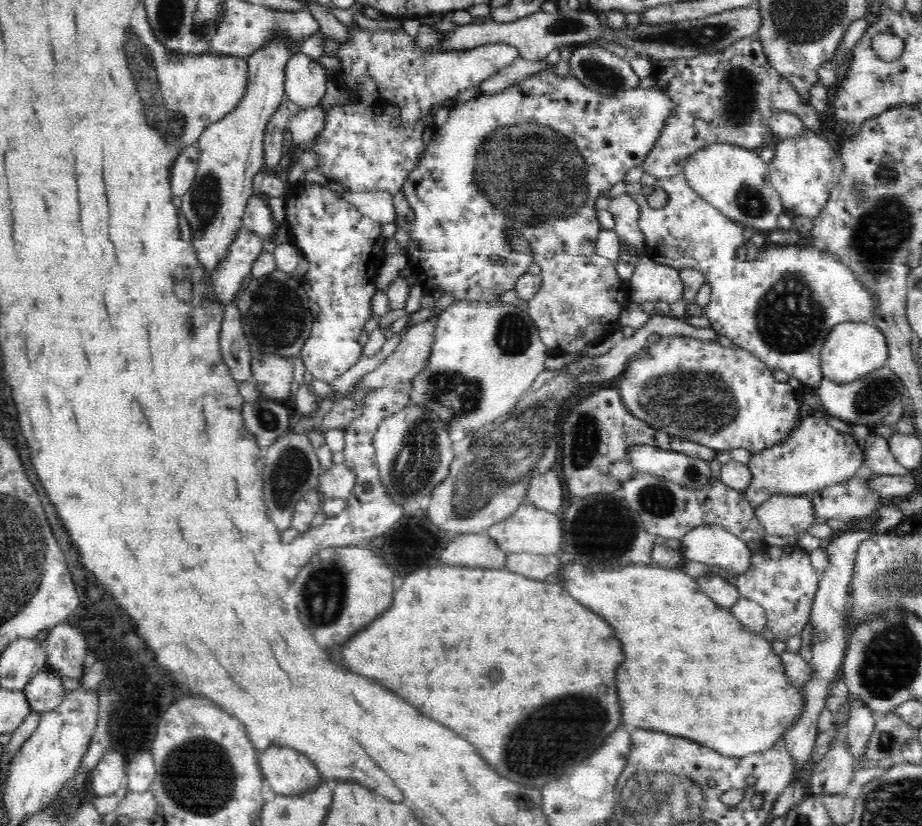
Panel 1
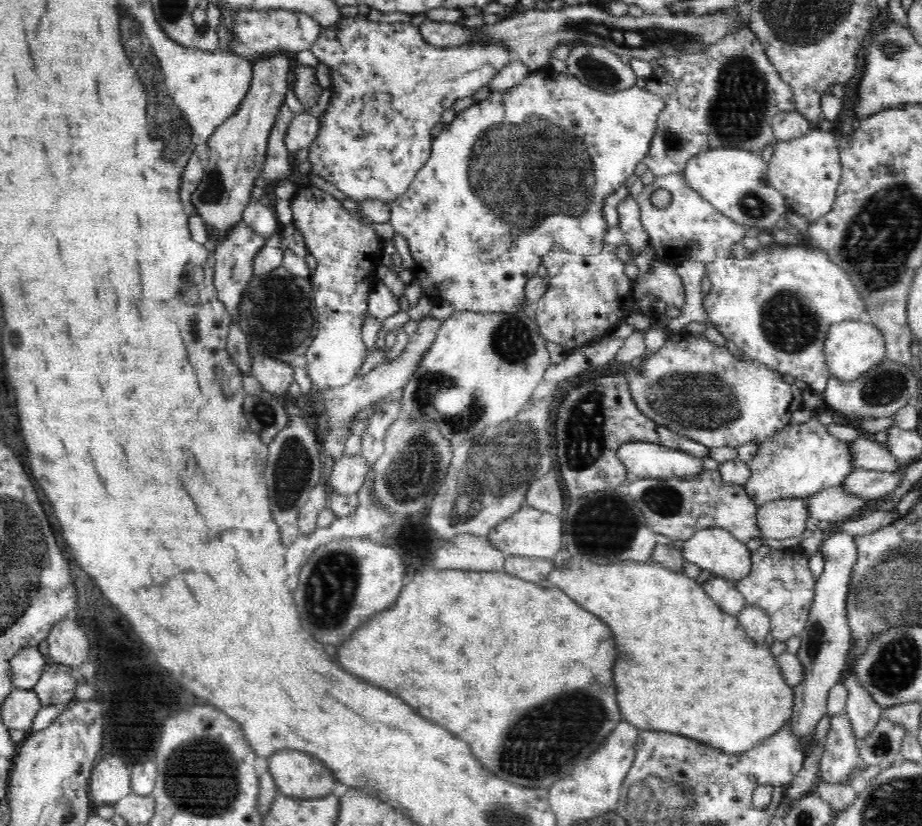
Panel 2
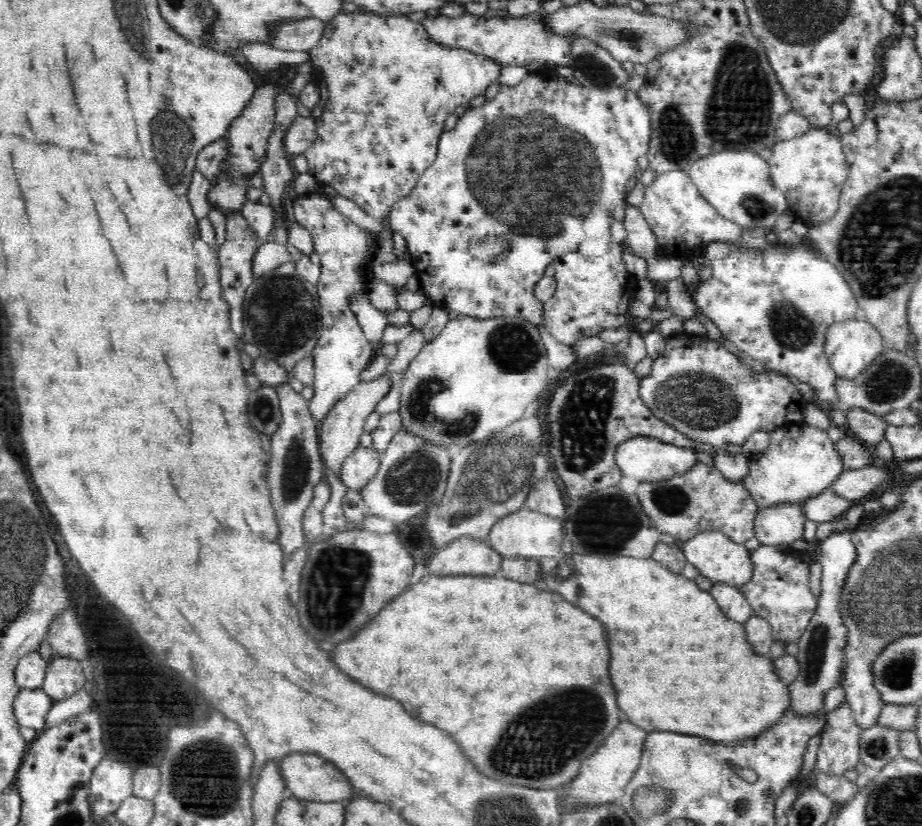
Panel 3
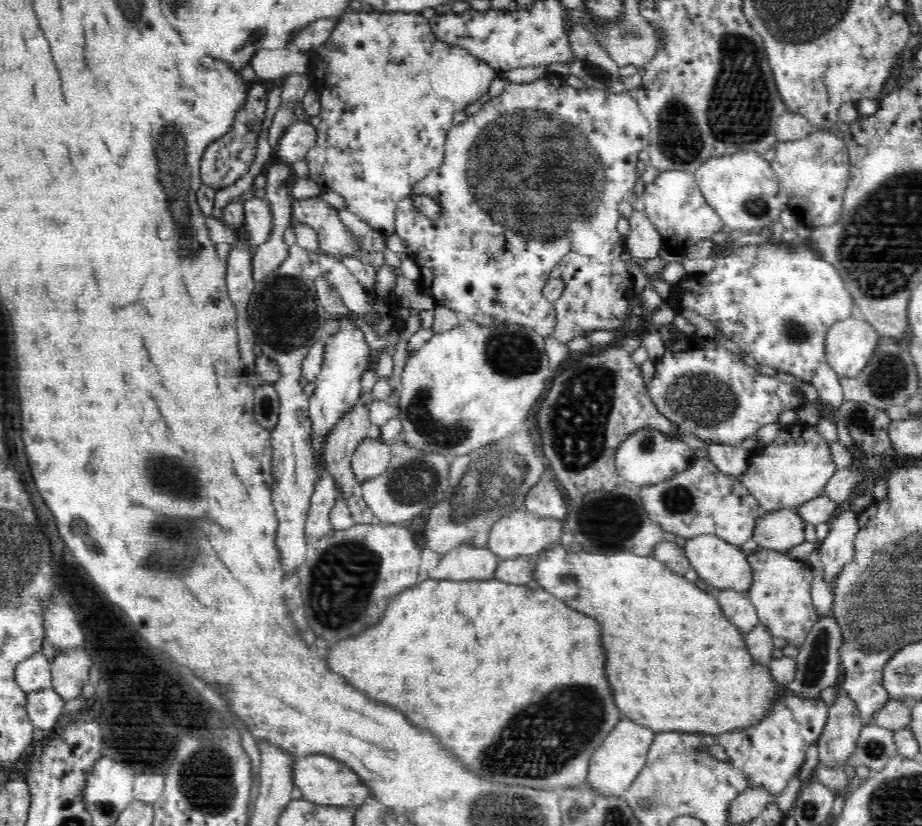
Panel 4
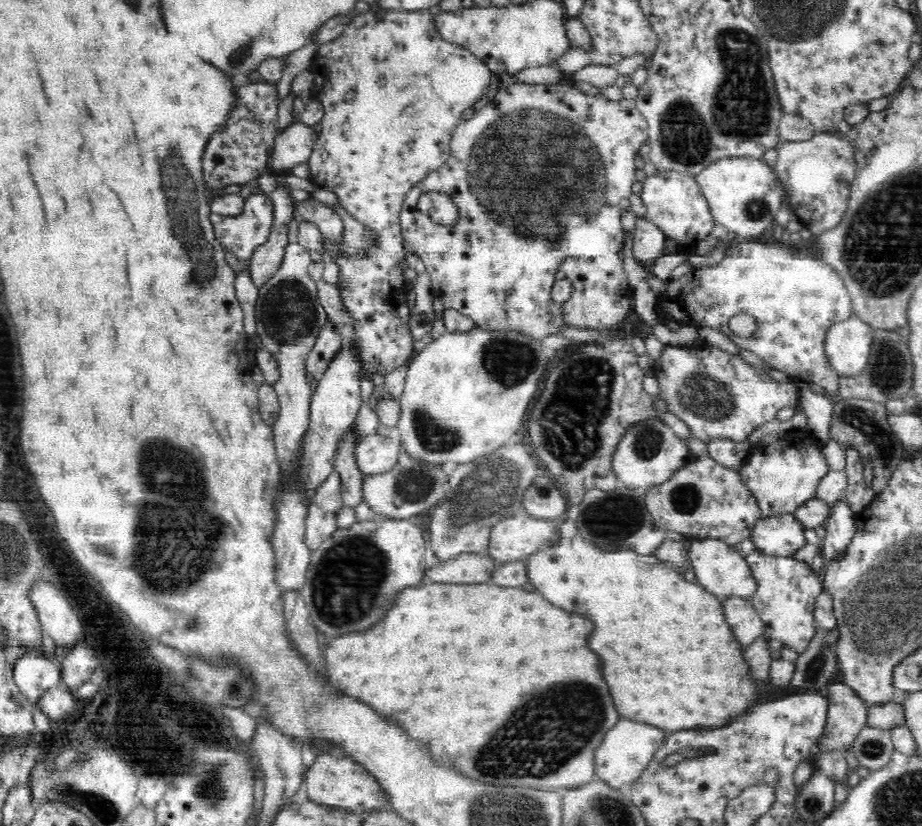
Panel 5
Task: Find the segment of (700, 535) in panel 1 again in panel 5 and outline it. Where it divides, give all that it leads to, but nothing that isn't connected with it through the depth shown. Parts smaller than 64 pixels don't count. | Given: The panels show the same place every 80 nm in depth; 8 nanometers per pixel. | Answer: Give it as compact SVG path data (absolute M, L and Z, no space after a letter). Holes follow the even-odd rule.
M719 539L696 540L690 546L688 555L697 583L709 594L718 597L718 600L721 600L721 602L730 597L750 602L753 594L757 593L756 580L751 573L748 563L738 552L735 552L733 546L725 544Z

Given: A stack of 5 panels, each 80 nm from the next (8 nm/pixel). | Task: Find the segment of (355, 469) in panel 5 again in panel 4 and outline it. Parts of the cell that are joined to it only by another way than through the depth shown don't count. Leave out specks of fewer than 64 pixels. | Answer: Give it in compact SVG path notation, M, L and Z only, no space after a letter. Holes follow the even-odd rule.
M358 402L327 436L323 456L325 470L334 477L340 496L346 502L347 498L360 491L360 482L356 480L351 467L352 455L360 442L367 437L370 424L369 407Z

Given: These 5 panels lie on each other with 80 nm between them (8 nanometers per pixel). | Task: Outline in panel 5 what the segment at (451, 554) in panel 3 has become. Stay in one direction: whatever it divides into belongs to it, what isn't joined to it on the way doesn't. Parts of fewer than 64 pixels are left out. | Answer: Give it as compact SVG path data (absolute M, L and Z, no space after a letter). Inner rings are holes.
M467 553L428 568L425 576L431 583L484 584L490 581L494 568L495 564L489 555Z

